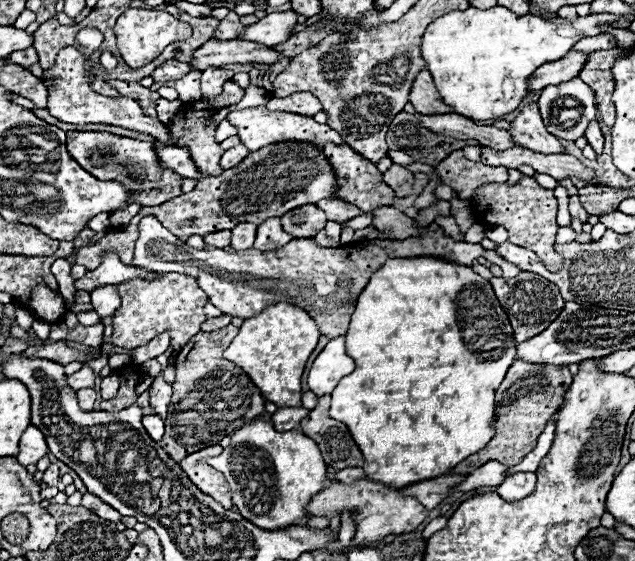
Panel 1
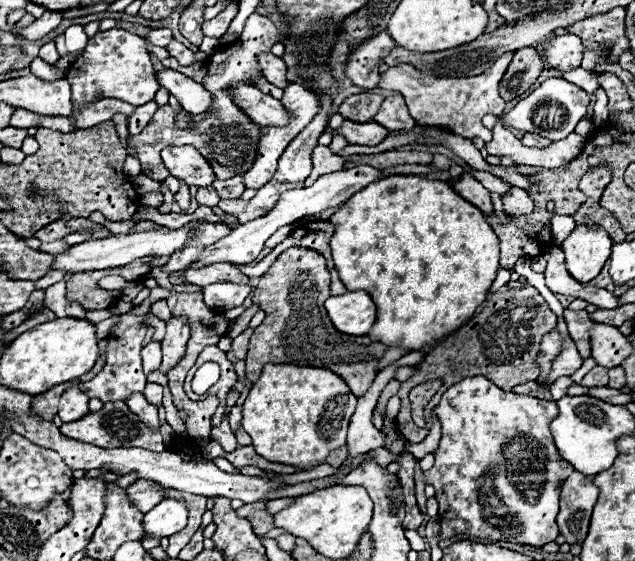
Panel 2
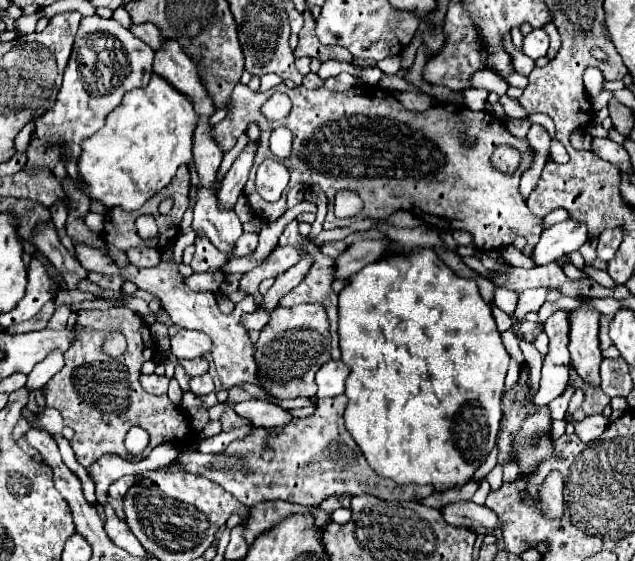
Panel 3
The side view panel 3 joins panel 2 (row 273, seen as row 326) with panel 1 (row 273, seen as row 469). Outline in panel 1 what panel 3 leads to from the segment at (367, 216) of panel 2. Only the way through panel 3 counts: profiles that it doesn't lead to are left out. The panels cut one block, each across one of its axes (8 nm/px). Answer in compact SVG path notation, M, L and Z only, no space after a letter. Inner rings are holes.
M416 256L416 258L390 258L386 264L382 264L372 276L368 286L362 290L356 302L356 310L352 314L350 328L346 332L346 351L355 361L355 370L352 374L344 376L338 386L332 392L332 406L330 416L334 420L342 420L350 434L354 436L358 448L364 454L364 472L370 480L386 482L394 488L404 488L408 484L428 480L434 476L440 476L452 468L452 464L460 464L460 460L466 460L470 454L480 452L492 440L494 430L490 428L494 420L494 392L500 386L500 382L506 376L506 370L512 366L516 358L516 342L512 340L512 328L508 322L506 312L500 308L500 302L490 286L488 280L484 280L480 274L472 270L472 266L462 266L448 262L444 258L436 256Z

